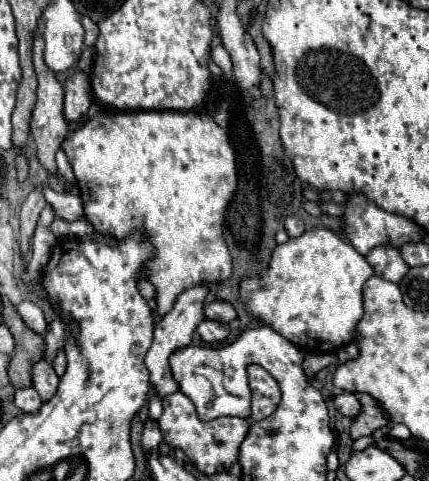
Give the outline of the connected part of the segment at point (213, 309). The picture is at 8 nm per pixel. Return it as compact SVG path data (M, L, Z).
M213 301L209 305L205 305L205 317L213 319L213 321L221 321L221 323L229 323L237 317L237 313L233 311L233 305L225 303L225 301Z

